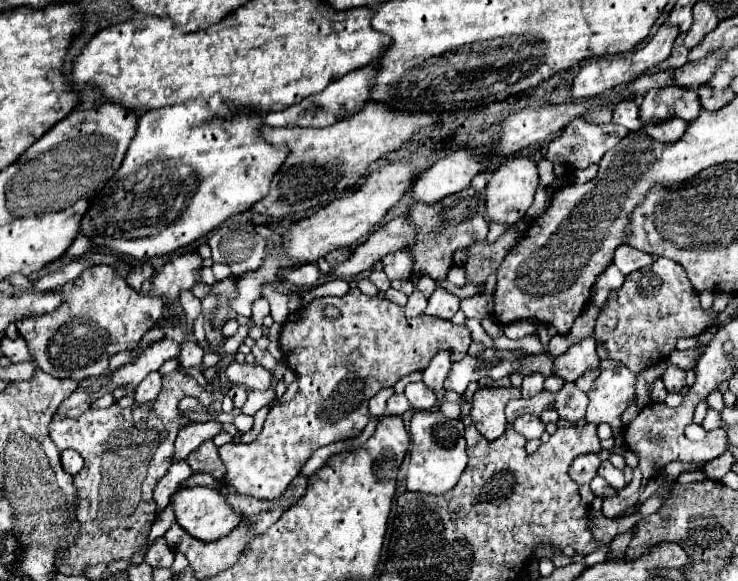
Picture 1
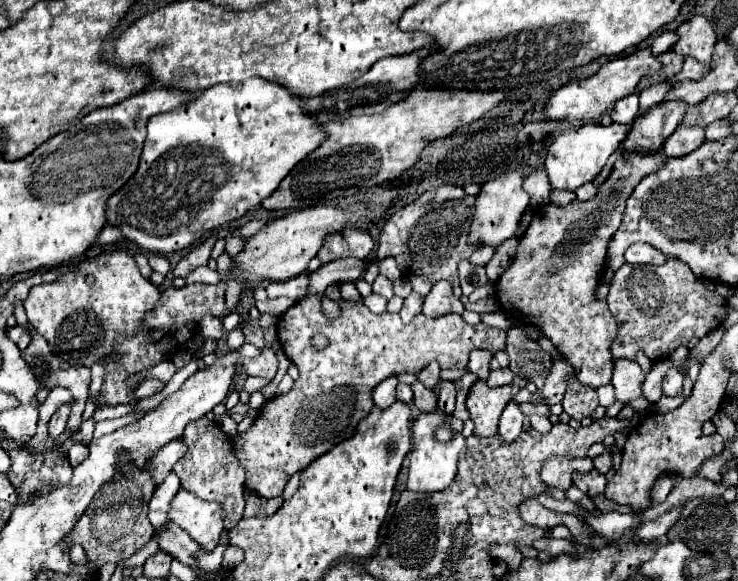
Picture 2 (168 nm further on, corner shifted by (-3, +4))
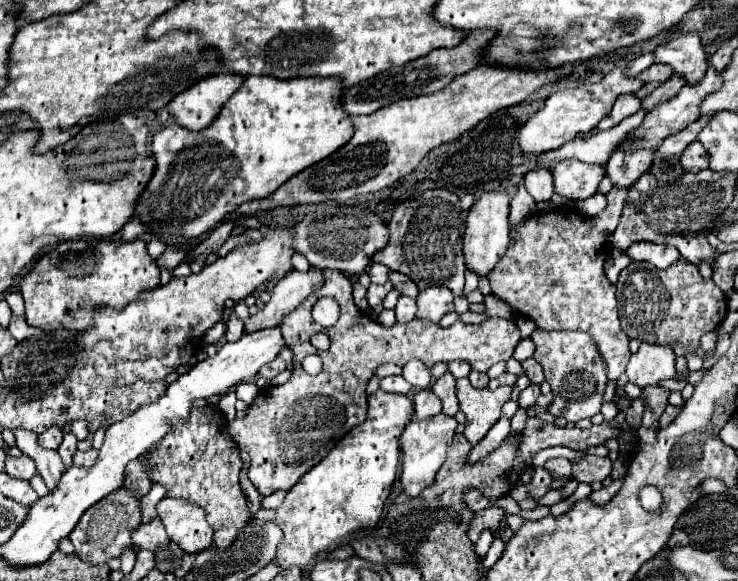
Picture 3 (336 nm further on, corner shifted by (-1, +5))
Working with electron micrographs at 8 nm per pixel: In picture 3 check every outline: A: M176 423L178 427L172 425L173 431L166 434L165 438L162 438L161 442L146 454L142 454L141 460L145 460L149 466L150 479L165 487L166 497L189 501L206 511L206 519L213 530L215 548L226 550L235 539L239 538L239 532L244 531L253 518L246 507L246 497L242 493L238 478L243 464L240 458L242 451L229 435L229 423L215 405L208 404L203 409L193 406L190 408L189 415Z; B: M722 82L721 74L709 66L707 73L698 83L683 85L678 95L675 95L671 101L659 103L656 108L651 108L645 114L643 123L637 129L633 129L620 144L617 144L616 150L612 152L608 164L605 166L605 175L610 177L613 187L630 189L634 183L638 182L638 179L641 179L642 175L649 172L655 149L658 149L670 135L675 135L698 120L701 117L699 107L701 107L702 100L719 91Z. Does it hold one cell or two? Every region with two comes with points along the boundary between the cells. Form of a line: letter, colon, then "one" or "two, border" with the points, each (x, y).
A: one
B: two, border (616, 150), (620, 148), (624, 150), (649, 149), (653, 152)

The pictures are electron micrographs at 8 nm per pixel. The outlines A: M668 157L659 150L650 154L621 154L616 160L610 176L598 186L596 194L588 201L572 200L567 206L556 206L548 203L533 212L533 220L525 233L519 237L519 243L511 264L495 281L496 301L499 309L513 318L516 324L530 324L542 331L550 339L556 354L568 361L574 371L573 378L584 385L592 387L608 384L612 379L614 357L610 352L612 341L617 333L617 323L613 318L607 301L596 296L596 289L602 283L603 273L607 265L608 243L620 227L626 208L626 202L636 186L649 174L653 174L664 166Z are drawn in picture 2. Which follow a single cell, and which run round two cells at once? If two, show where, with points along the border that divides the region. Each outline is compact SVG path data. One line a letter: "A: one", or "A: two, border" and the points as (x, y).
A: one

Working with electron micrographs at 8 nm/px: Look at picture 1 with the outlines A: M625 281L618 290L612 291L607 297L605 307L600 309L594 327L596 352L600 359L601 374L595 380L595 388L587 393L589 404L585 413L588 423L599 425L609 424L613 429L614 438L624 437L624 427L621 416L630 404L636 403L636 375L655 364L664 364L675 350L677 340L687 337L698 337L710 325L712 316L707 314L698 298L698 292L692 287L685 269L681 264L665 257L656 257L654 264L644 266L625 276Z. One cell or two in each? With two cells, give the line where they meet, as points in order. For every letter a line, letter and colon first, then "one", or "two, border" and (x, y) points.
A: two, border (600, 361), (608, 358), (617, 359), (636, 374)

